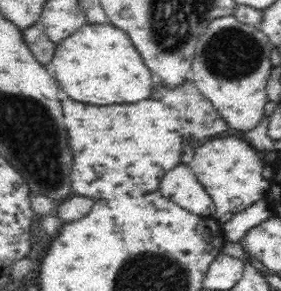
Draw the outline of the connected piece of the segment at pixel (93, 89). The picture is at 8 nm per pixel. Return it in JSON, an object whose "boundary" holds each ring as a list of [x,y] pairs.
{"boundary":[[[88,23],[57,45],[52,58],[53,77],[56,77],[60,89],[66,91],[74,101],[84,101],[92,105],[110,105],[110,103],[136,103],[150,97],[152,93],[150,71],[122,29],[116,29],[112,25]]]}

